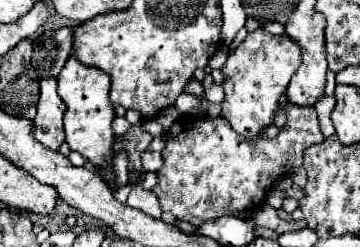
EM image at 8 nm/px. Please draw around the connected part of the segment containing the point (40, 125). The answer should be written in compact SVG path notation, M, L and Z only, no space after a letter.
M43 77L41 95L37 101L37 119L33 121L33 133L35 139L41 141L45 147L59 149L59 145L65 141L63 113L65 113L65 103L57 93L57 79Z

